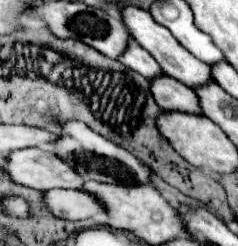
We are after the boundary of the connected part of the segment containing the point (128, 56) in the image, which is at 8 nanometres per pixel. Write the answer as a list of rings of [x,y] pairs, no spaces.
[[[132,37],[128,39],[128,47],[124,49],[124,53],[118,57],[120,63],[124,63],[126,67],[130,67],[132,71],[144,75],[146,79],[154,79],[158,75],[162,75],[162,69],[158,67],[158,63],[152,59],[152,55],[148,55],[148,51],[144,51]]]

